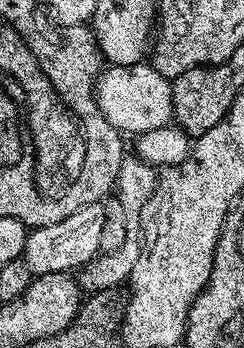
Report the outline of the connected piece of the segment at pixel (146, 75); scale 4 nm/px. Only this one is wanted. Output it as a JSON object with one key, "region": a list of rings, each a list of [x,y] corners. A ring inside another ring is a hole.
{"region":[[[150,64],[108,66],[93,87],[96,110],[119,132],[138,135],[168,126],[173,117],[173,88],[170,80],[155,71]]]}

